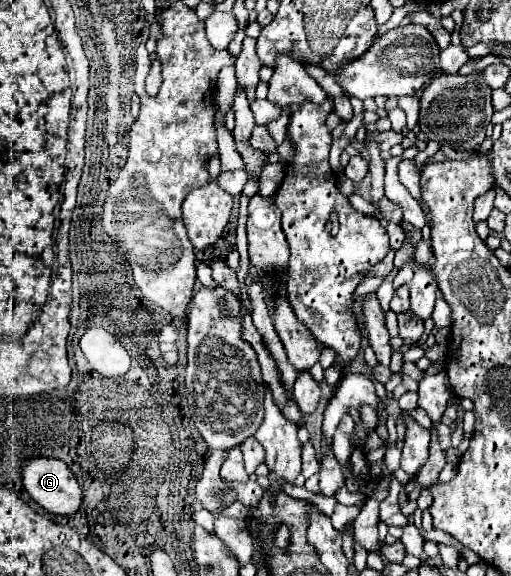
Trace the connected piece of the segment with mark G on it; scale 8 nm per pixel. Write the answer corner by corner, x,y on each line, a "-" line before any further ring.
30,460
22,468
28,494
50,514
72,516
82,506
82,488
62,460

